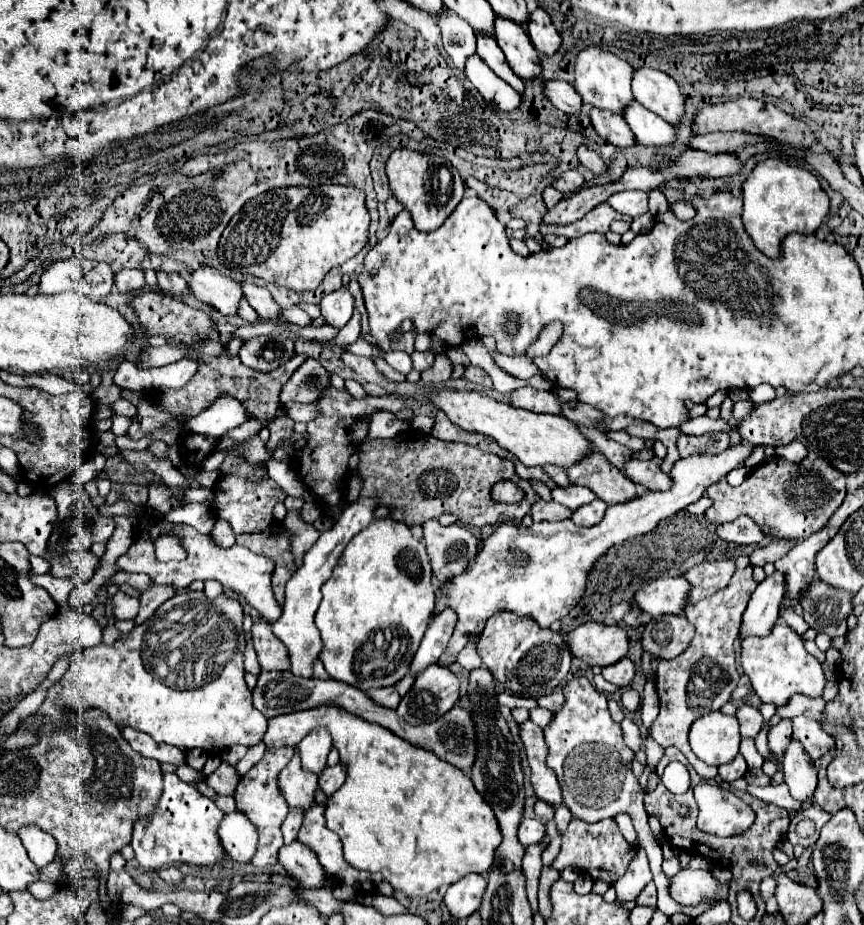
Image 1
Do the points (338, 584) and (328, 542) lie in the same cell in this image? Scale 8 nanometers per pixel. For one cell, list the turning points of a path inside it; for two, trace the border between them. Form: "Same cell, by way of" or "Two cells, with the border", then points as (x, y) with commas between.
Two cells, with the border (315, 616), (322, 601), (322, 586), (331, 578), (333, 569), (339, 562), (349, 541), (357, 533), (366, 529)

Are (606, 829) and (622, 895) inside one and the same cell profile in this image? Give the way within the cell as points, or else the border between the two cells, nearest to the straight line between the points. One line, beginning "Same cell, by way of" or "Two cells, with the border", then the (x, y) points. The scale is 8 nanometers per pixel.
Two cells, with the border (612, 885), (615, 884), (619, 877), (626, 873), (628, 864), (632, 861), (634, 852), (636, 852), (636, 847)

